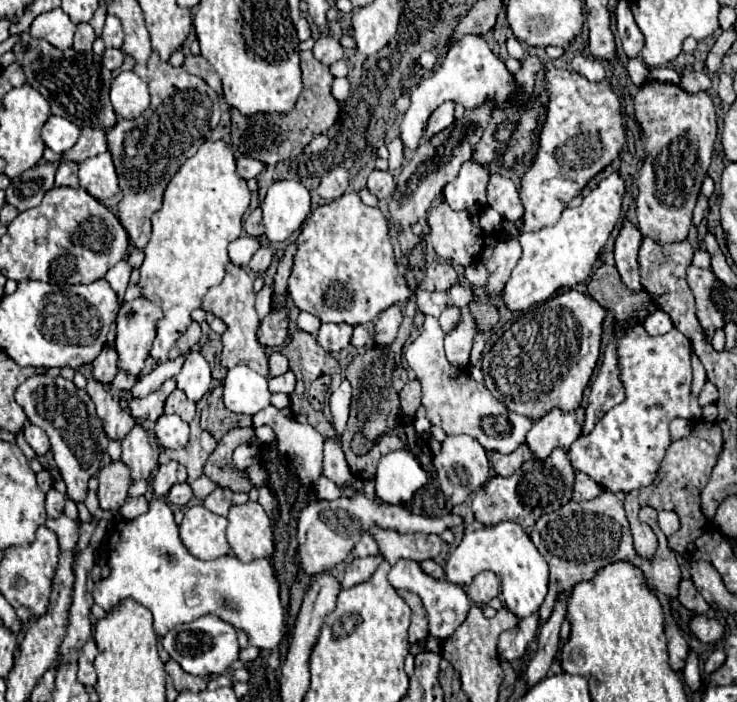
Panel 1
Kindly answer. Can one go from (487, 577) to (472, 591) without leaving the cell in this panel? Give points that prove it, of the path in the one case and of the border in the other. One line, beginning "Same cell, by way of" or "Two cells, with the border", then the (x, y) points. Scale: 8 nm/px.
Same cell, by way of (480, 583)

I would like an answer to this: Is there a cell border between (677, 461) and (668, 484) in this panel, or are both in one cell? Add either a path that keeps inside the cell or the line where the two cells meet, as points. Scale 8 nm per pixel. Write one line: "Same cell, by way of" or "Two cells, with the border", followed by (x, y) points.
Same cell, by way of (673, 472)

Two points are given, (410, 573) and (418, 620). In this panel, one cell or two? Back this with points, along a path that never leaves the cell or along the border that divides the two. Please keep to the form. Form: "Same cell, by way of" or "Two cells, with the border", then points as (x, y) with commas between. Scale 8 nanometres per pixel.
Two cells, with the border (398, 591), (400, 589), (408, 590), (413, 592), (413, 594), (417, 594), (423, 601), (423, 606), (428, 616), (428, 637)

